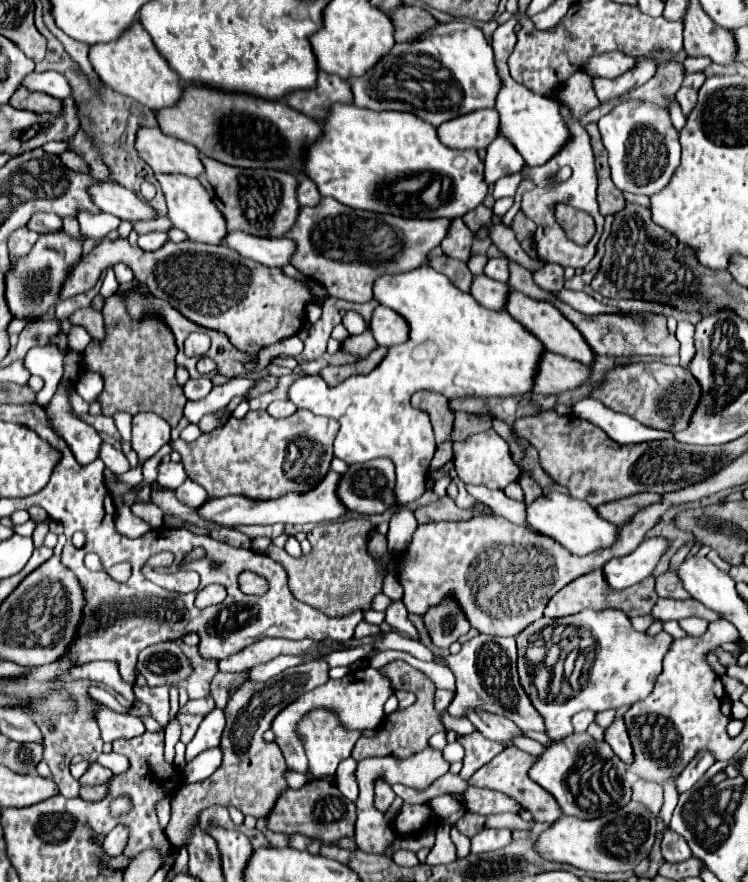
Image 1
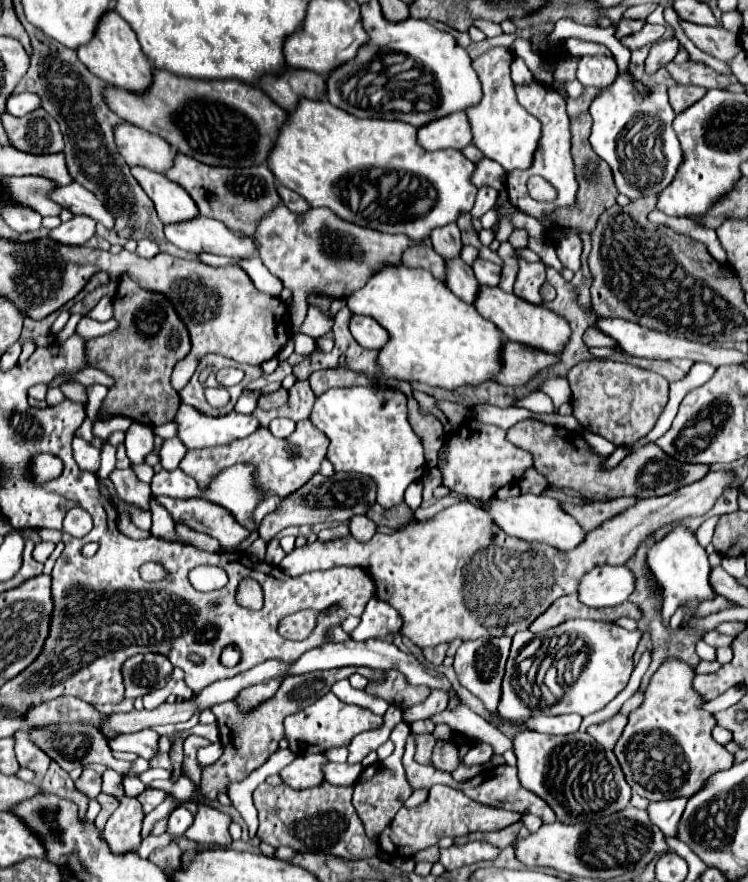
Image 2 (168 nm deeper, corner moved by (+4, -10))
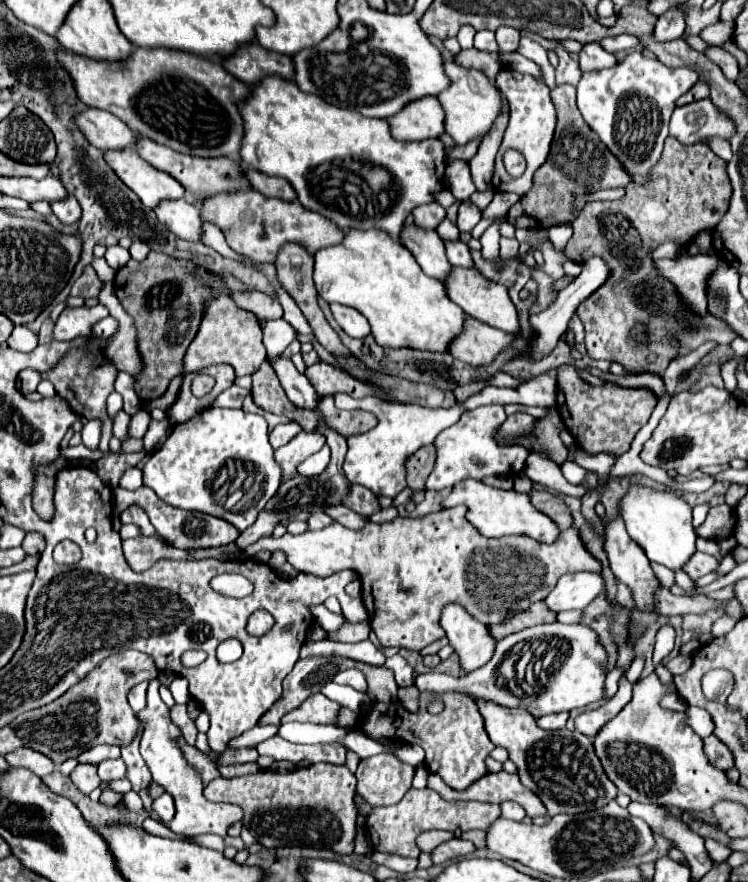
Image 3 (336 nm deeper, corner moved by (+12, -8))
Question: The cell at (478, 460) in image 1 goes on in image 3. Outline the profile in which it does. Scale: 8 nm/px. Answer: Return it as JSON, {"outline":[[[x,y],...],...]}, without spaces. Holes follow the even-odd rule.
{"outline":[[[484,405],[484,407],[476,407],[472,411],[464,411],[458,423],[450,425],[434,439],[436,465],[426,479],[426,489],[442,491],[442,489],[450,489],[456,483],[466,481],[466,479],[482,481],[484,477],[490,477],[490,475],[514,477],[520,471],[524,471],[526,457],[530,455],[530,451],[520,445],[500,447],[500,445],[496,445],[496,441],[492,437],[504,419],[506,419],[506,415],[504,415],[502,405]]]}

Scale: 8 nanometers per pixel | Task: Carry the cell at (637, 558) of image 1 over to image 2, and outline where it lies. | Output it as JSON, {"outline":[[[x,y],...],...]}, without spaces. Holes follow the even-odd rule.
{"outline":[[[594,567],[580,579],[578,599],[588,607],[614,607],[634,591],[634,575],[624,567]]]}

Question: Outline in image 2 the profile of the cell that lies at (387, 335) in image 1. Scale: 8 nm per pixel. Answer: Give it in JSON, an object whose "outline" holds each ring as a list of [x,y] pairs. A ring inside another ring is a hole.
{"outline":[[[366,315],[350,317],[350,333],[366,349],[382,349],[388,341],[388,333],[372,317]]]}

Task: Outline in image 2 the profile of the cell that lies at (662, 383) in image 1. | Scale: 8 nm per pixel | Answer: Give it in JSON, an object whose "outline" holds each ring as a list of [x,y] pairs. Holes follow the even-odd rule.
{"outline":[[[588,359],[568,371],[572,409],[578,423],[614,445],[632,445],[656,425],[668,403],[668,381],[652,371],[608,359]]]}

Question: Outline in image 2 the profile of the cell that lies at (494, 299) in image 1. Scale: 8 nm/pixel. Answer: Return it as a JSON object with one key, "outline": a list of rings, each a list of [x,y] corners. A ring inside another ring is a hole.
{"outline":[[[460,257],[444,259],[444,265],[446,265],[446,277],[444,277],[446,287],[456,297],[460,297],[462,301],[474,303],[476,289],[478,289],[478,281],[476,281],[472,269]]]}

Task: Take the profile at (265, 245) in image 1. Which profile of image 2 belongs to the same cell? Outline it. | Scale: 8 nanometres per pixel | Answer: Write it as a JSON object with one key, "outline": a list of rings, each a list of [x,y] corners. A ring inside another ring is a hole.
{"outline":[[[202,215],[166,225],[166,239],[176,247],[194,253],[204,251],[232,259],[248,259],[256,255],[256,245],[250,237],[240,237],[224,223]]]}

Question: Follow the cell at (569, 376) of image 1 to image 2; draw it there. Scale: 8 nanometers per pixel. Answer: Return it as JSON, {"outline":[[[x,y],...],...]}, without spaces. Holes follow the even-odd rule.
{"outline":[[[504,341],[502,351],[500,351],[500,361],[502,361],[502,369],[494,377],[496,383],[516,387],[516,385],[528,383],[528,379],[536,371],[554,363],[556,355],[536,349],[536,347],[516,343],[516,341]]]}

